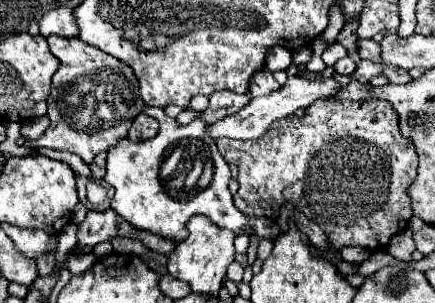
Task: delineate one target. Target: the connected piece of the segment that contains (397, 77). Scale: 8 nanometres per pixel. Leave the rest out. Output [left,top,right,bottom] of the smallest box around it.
[382,67,412,83]

